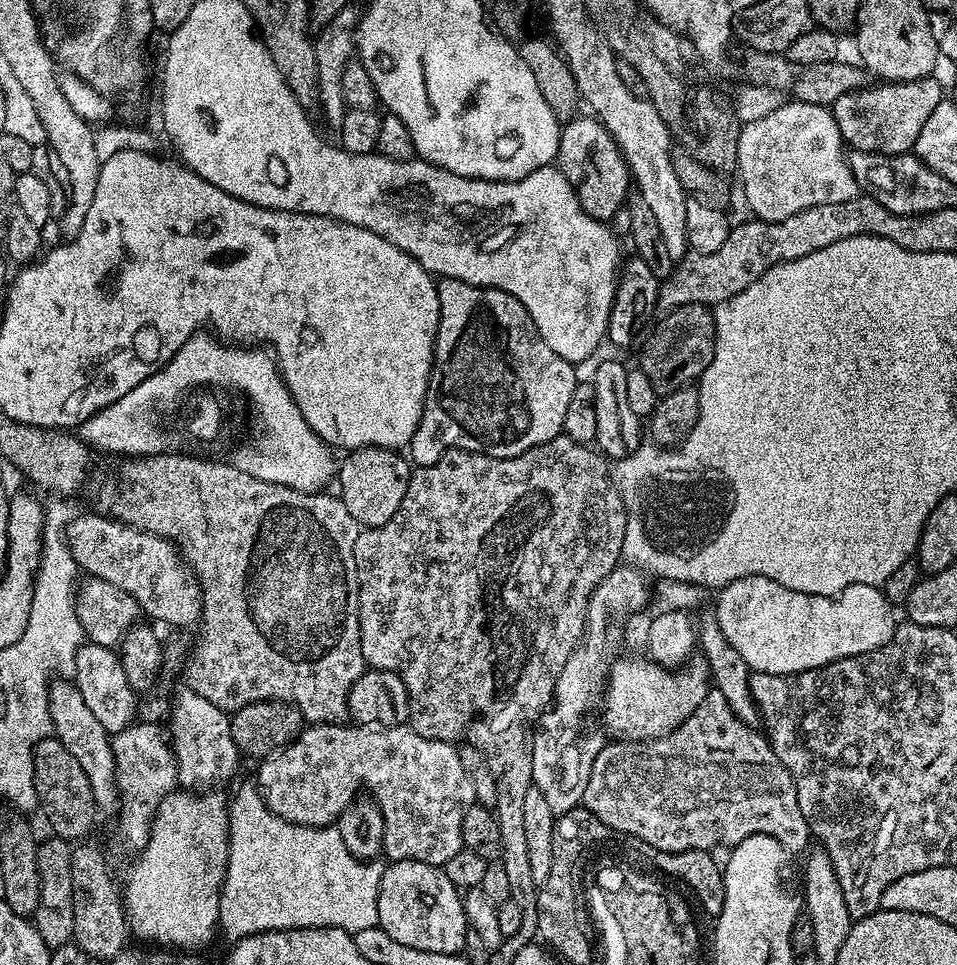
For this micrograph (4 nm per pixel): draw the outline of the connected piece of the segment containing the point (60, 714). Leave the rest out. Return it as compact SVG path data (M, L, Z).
M60 680L56 684L55 681L48 689L48 705L50 706L52 732L55 739L60 740L62 746L66 746L66 750L70 750L70 754L74 754L74 762L78 762L78 766L82 766L82 770L86 770L86 778L90 778L90 790L94 794L97 805L104 806L104 804L110 803L118 792L116 787L116 759L112 753L110 734L102 726L102 722L98 722L98 718L94 718L90 706L86 706L86 702L75 683L68 681L67 684L66 681Z

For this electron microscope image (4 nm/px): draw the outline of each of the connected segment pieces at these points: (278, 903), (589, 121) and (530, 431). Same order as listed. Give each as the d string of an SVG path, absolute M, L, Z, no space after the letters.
M249 782L244 784L236 792L236 797L228 804L228 869L224 875L224 885L220 887L220 922L222 932L229 936L229 941L235 942L253 936L256 932L277 932L278 930L290 930L291 928L340 928L344 932L355 934L358 930L377 927L378 918L378 890L384 868L376 862L365 862L354 858L350 850L346 850L346 842L342 842L342 834L334 826L311 828L305 824L292 824L274 814L266 806L264 797L260 795L257 785Z
M580 114L560 129L560 149L556 155L560 173L576 192L576 203L592 220L612 222L629 199L630 173L616 139L592 114Z
M444 278L439 281L436 288L435 307L438 309L438 319L436 321L436 339L432 346L432 369L428 379L428 389L426 398L422 406L422 418L418 422L418 430L414 430L414 438L410 445L410 460L413 465L425 468L434 462L450 448L463 448L466 452L480 452L484 456L493 456L509 460L515 456L521 456L526 450L530 450L539 444L550 442L554 437L561 435L566 422L566 410L570 406L570 398L574 395L574 386L578 382L578 376L572 369L573 361L566 356L554 354L550 346L538 334L536 324L530 318L528 308L522 306L518 298L514 298L512 293L498 290L495 286L481 286L479 284L467 284L455 278Z

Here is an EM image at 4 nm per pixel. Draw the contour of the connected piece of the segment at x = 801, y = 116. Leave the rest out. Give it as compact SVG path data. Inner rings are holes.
M784 102L776 112L760 121L745 123L740 129L737 156L738 177L744 183L744 200L752 207L751 215L773 224L814 206L846 202L858 195L852 167L848 165L846 145L836 119L825 106Z

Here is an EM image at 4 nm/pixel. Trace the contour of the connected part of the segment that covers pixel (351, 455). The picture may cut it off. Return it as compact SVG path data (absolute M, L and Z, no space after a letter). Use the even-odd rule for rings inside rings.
M353 448L345 456L348 457L338 464L338 495L346 510L350 510L364 528L377 528L390 522L402 506L402 498L412 481L413 465L405 457L404 461L399 451L391 448Z

